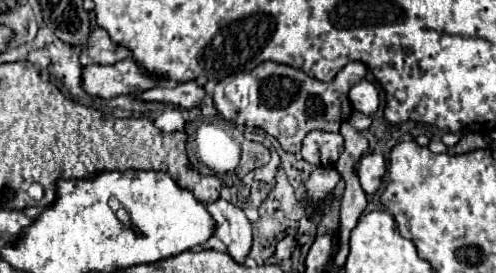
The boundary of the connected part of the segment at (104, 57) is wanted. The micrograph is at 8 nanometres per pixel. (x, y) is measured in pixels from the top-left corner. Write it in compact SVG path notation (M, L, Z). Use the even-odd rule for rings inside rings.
M95 28L91 32L91 44L87 44L87 48L83 48L85 54L89 54L93 58L93 62L109 66L109 64L117 64L125 58L131 58L131 50L115 44L109 34L103 28Z

